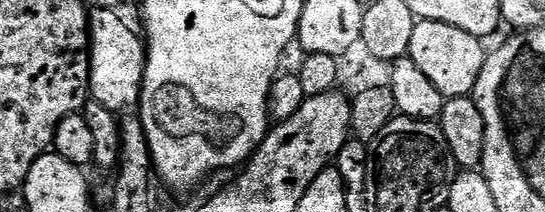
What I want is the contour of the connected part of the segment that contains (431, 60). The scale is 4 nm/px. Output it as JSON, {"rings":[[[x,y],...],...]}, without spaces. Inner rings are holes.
{"rings":[[[417,20],[413,25],[409,59],[431,78],[431,82],[447,98],[469,96],[473,87],[479,82],[479,76],[485,65],[487,48],[476,36],[467,34],[467,30],[459,30],[455,26],[447,26],[443,22]]]}

